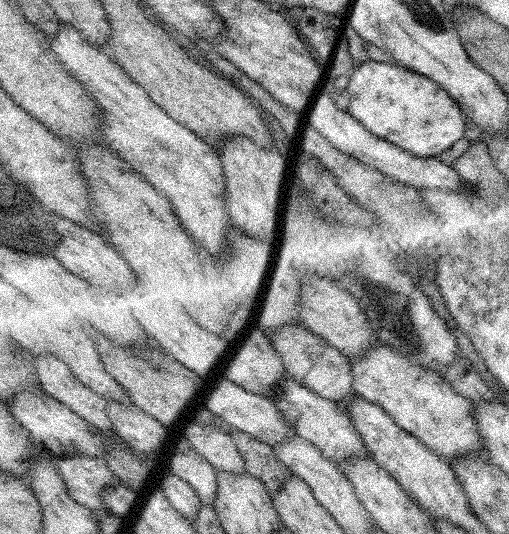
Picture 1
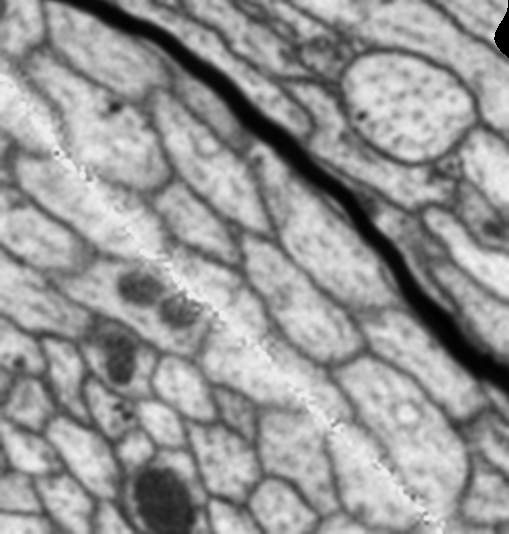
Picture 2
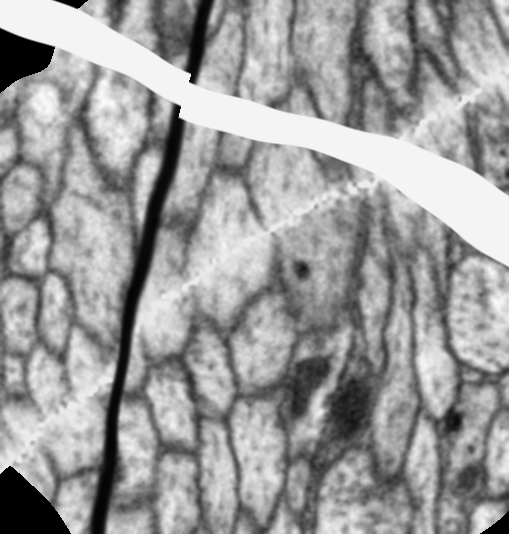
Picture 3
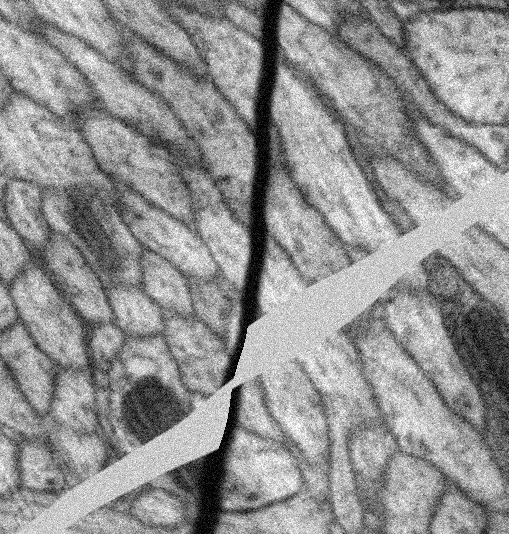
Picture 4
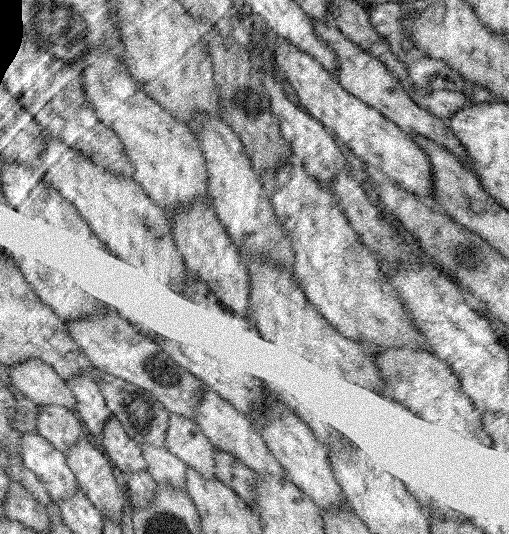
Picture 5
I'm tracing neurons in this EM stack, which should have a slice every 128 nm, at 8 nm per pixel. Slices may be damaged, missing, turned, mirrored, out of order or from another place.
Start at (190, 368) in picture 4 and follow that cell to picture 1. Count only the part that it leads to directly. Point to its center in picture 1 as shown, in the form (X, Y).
(249, 514)

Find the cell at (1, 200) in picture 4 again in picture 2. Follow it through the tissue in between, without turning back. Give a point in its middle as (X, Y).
(5, 344)

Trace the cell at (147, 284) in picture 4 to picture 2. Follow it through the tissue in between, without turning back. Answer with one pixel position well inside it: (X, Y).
(181, 383)

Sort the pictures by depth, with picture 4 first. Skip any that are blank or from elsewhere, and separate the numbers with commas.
4, 5, 2, 3, 1

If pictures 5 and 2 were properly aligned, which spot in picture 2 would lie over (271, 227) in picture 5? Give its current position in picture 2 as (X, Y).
(224, 165)

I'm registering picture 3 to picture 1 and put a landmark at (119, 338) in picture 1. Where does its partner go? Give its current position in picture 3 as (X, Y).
(100, 202)

